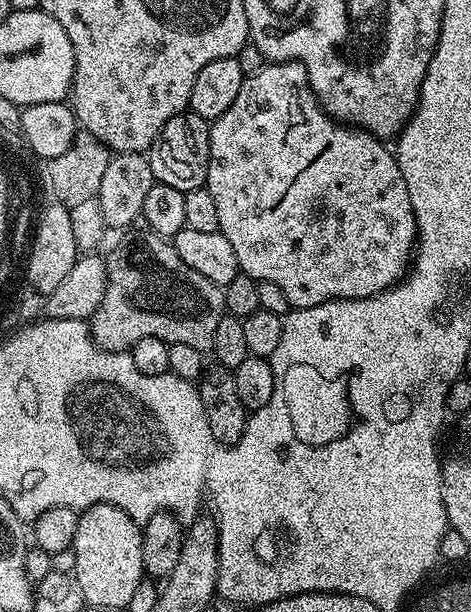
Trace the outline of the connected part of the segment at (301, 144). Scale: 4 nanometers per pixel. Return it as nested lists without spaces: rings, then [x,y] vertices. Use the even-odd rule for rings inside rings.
[[[298,60],[269,62],[255,74],[246,76],[243,86],[239,86],[239,95],[235,102],[231,102],[231,106],[227,106],[227,110],[223,110],[223,114],[219,114],[219,118],[210,123],[209,137],[211,158],[205,187],[209,189],[211,198],[215,201],[221,233],[235,249],[235,258],[239,258],[242,273],[255,281],[275,282],[275,286],[279,286],[279,290],[287,294],[287,302],[293,308],[319,306],[328,300],[358,300],[374,296],[386,292],[406,275],[417,242],[417,223],[411,210],[411,194],[407,194],[407,182],[403,182],[396,155],[390,149],[388,152],[378,137],[354,130],[327,115],[311,90],[307,70]]]

